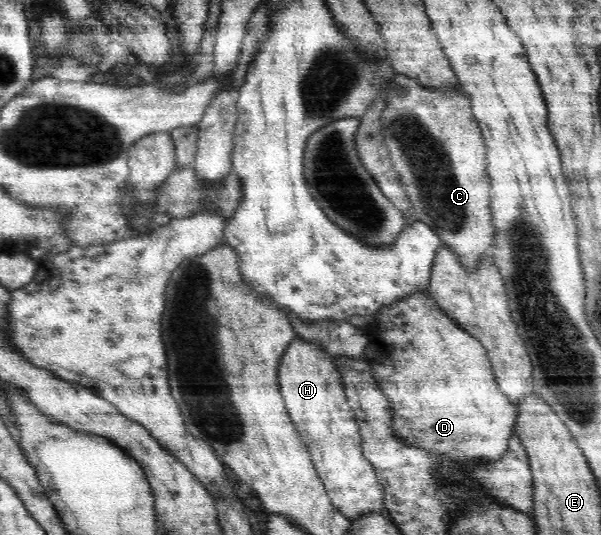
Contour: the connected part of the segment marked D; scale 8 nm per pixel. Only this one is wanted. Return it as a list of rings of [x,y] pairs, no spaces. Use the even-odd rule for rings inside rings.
[[[428,290],[382,308],[374,318],[362,361],[370,366],[379,391],[390,402],[393,435],[410,447],[427,448],[427,452],[437,457],[441,465],[456,461],[457,465],[498,461],[502,453],[506,453],[508,441],[514,435],[518,405],[498,389],[482,342],[442,312]]]

